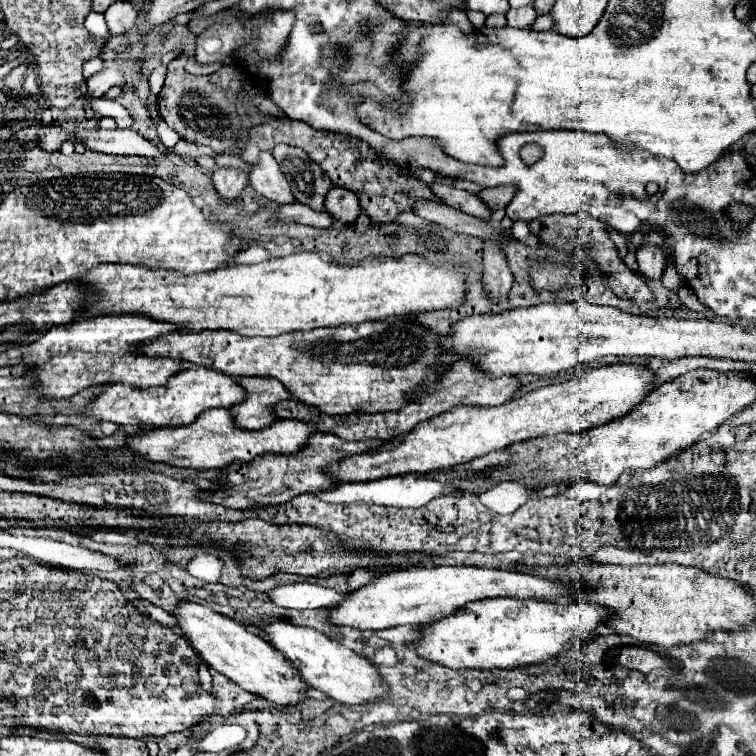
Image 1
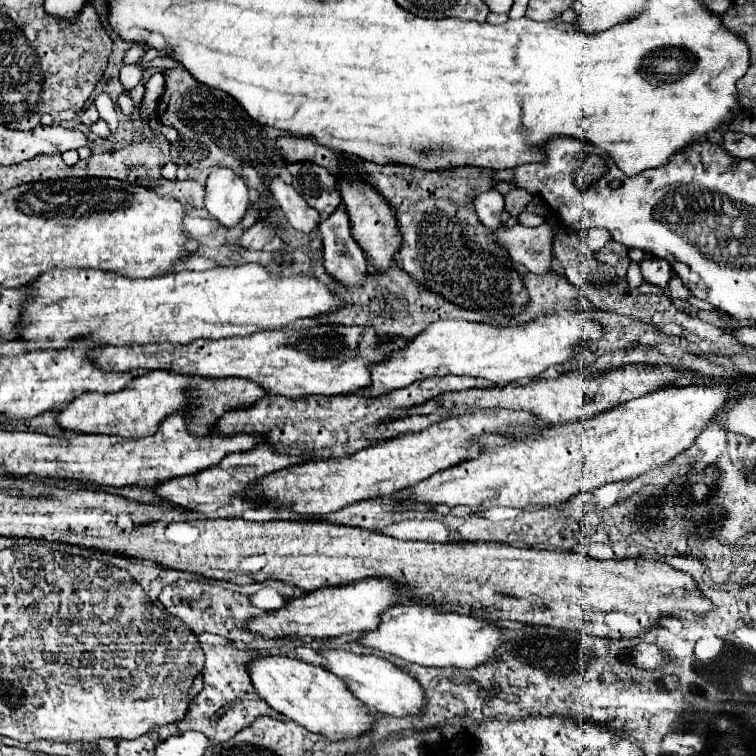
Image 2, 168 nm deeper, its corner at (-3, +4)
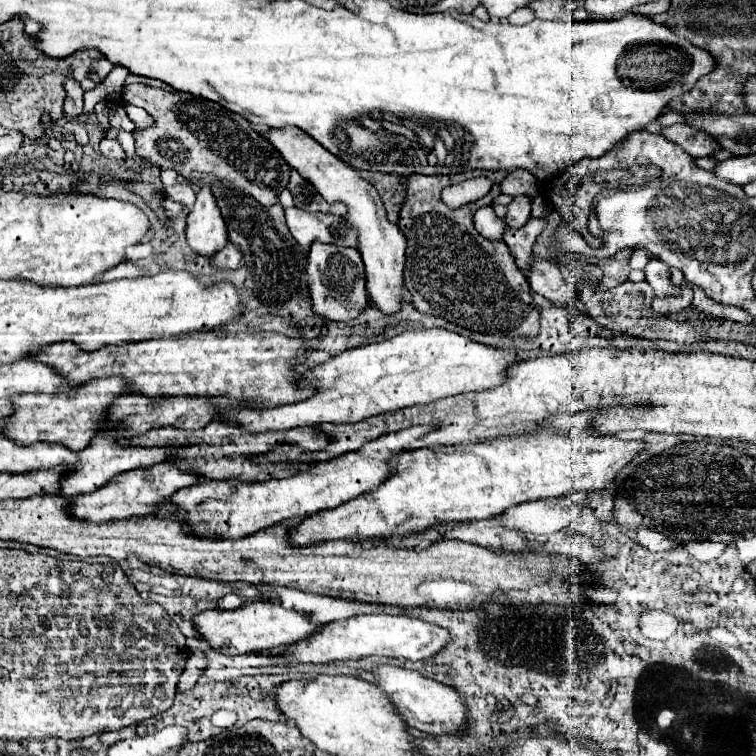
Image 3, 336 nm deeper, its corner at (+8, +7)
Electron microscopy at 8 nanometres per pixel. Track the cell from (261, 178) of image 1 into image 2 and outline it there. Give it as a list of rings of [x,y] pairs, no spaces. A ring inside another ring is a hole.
[[[271,180],[269,188],[271,188],[275,202],[281,206],[287,222],[295,230],[309,234],[311,230],[315,230],[319,226],[319,222],[323,220],[323,214],[309,208],[307,202],[293,190],[291,184],[285,184],[283,180]]]

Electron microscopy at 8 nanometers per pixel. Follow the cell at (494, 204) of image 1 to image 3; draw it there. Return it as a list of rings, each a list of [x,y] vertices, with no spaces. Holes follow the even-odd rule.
[[[520,195],[520,197],[514,197],[512,203],[506,207],[506,217],[504,221],[510,225],[510,227],[522,227],[528,219],[530,219],[530,199]]]

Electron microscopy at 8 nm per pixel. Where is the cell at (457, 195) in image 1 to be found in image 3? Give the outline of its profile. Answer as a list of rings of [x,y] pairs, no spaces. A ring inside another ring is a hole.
[[[480,207],[474,213],[474,227],[482,237],[488,237],[494,241],[494,239],[502,239],[506,223],[494,215],[492,207]]]

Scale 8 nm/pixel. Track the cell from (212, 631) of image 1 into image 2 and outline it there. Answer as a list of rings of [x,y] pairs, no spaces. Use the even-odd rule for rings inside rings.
[[[265,656],[255,658],[249,664],[249,672],[255,690],[263,700],[267,700],[273,710],[285,714],[309,732],[325,736],[331,742],[357,738],[361,734],[371,732],[371,728],[375,726],[375,716],[367,710],[367,706],[357,700],[353,692],[349,692],[343,680],[339,680],[335,674],[321,666],[299,662],[295,658]]]

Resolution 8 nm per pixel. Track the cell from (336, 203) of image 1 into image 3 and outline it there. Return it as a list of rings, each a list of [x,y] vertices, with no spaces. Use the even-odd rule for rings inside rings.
[[[314,241],[308,253],[308,287],[312,307],[318,315],[332,321],[348,321],[358,317],[358,313],[368,305],[364,285],[364,263],[360,259],[358,249]]]

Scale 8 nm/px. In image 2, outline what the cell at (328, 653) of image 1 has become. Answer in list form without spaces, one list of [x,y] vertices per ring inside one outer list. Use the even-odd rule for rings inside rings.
[[[323,650],[323,656],[327,660],[327,670],[333,672],[335,676],[343,678],[349,686],[349,690],[363,702],[367,704],[373,712],[379,714],[389,714],[397,718],[405,716],[417,716],[423,710],[425,704],[425,692],[419,686],[419,682],[403,672],[399,666],[389,662],[387,658],[379,656],[359,656],[343,650]]]

